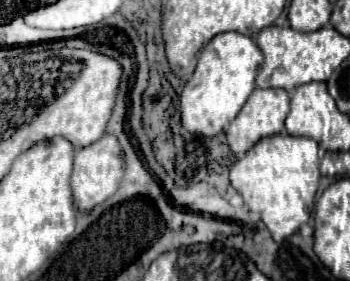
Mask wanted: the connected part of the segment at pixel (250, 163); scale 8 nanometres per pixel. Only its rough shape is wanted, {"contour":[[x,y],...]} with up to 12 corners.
{"contour":[[262,139],[230,183],[276,243],[310,219],[314,139]]}

